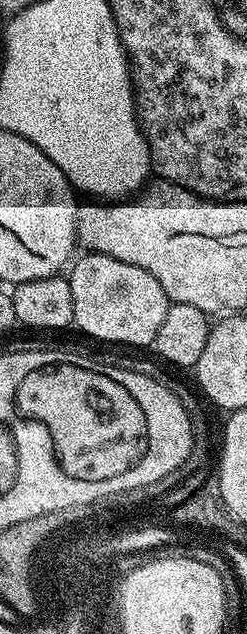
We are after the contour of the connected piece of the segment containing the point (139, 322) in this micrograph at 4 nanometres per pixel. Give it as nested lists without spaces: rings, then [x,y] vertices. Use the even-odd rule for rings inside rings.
[[[97,253],[83,256],[68,271],[76,327],[102,343],[126,343],[141,349],[153,344],[171,305],[164,289],[160,289],[160,281],[148,269],[128,265],[116,257]]]

